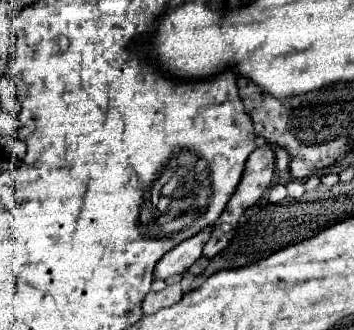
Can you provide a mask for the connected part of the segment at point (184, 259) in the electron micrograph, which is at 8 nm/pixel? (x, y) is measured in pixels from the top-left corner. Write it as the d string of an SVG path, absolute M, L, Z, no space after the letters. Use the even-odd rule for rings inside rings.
M208 226L206 230L202 230L194 238L188 238L188 240L180 242L176 248L172 248L170 252L166 252L160 258L160 262L154 266L154 278L166 280L168 276L184 274L202 256L202 246L206 244L210 230L212 230L212 226Z

